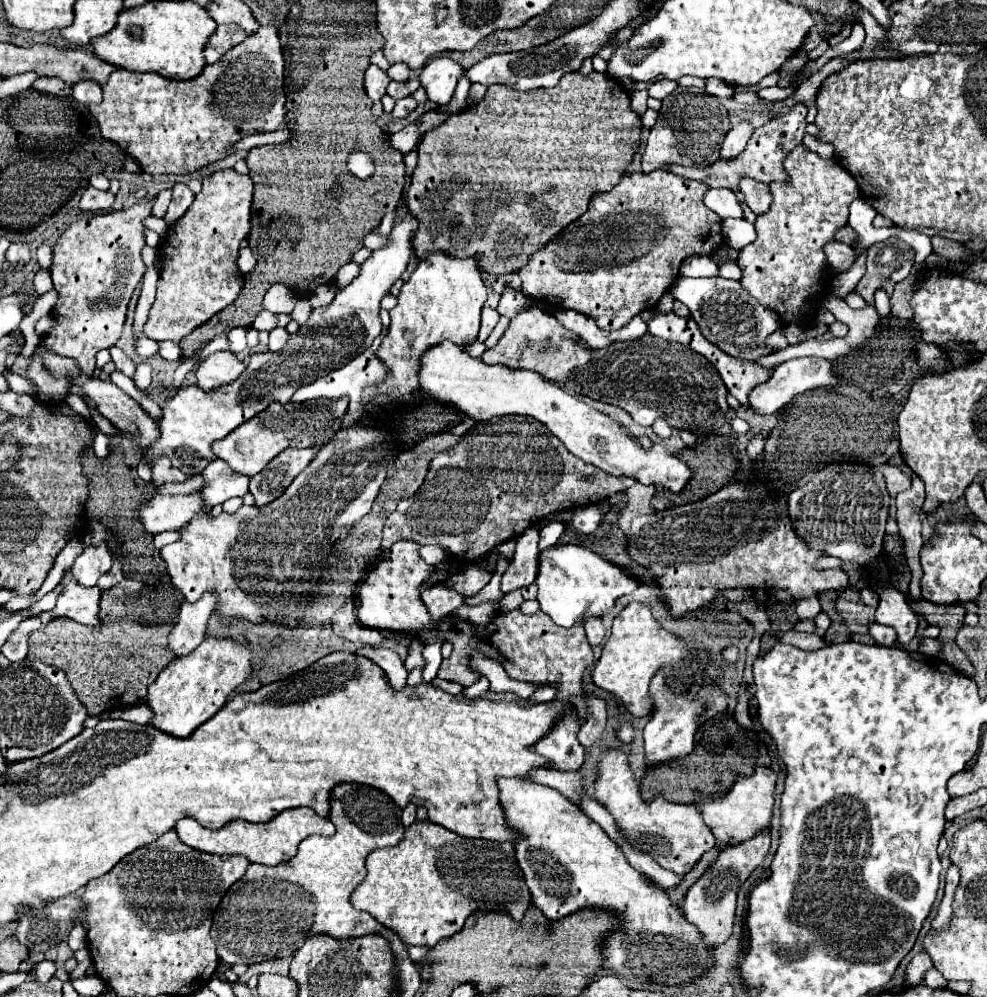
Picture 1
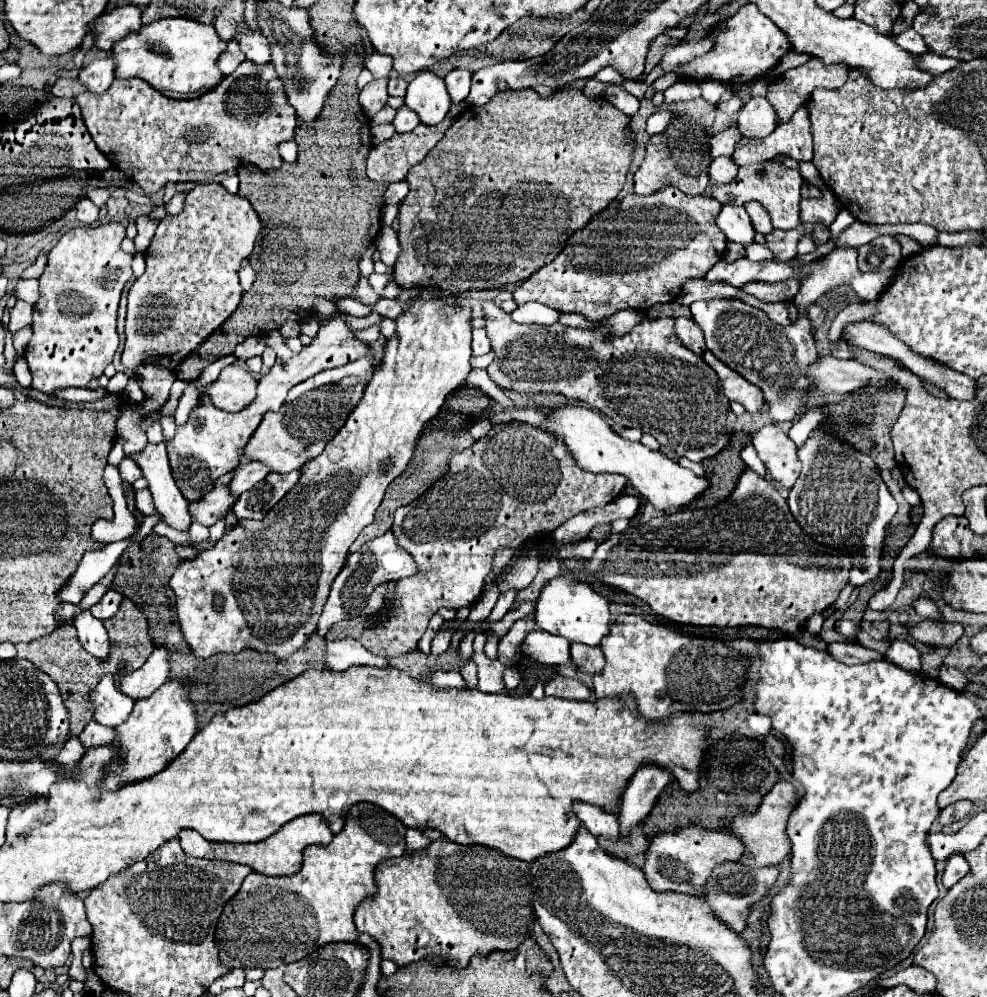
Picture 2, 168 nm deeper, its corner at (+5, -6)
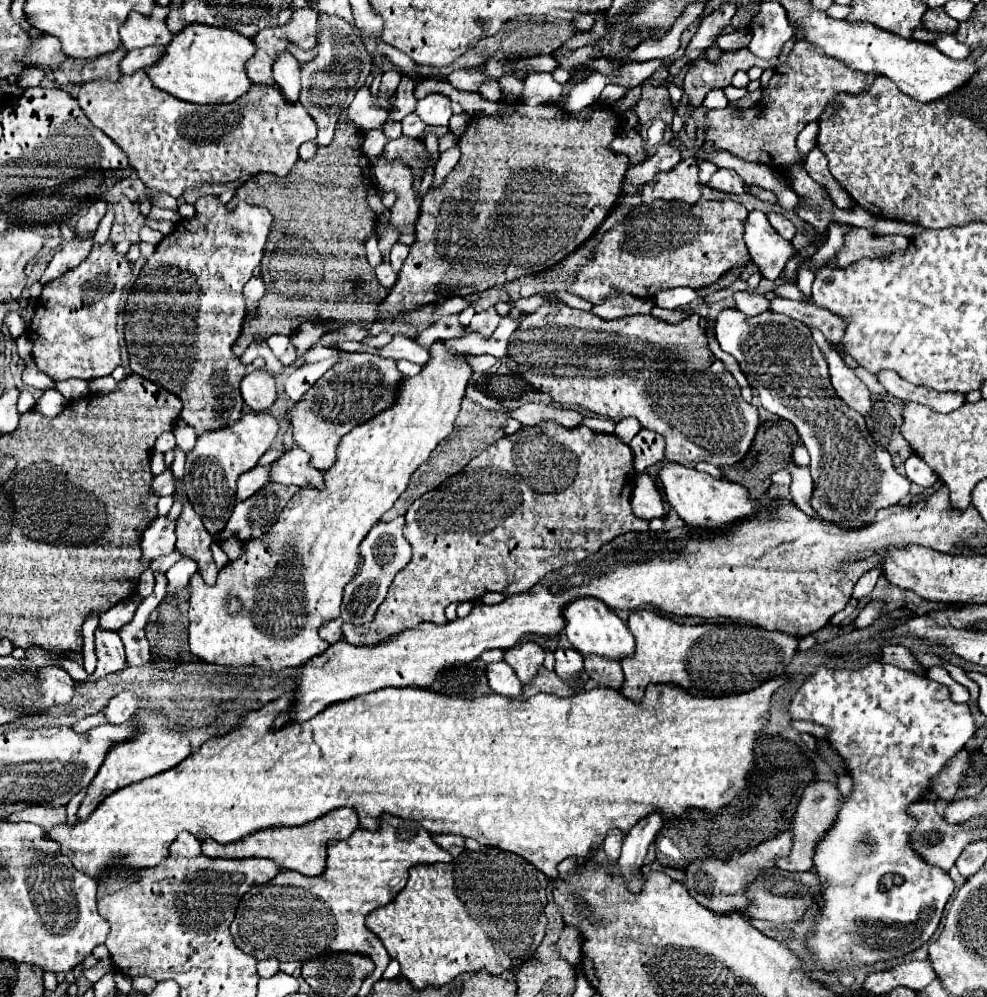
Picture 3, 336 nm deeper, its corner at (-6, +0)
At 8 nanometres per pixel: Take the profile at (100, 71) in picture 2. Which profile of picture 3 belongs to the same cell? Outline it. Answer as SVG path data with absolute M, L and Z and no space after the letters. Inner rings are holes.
M143 47L143 49L133 49L127 53L127 57L121 61L121 71L123 75L131 75L139 69L147 69L155 65L163 57L165 49L163 47Z

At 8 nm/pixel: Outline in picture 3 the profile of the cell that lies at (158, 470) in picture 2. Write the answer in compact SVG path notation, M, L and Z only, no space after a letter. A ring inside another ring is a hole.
M185 501L183 513L177 523L175 549L181 551L183 557L197 561L199 573L207 585L215 585L217 573L219 573L213 563L213 557L211 557L211 543L213 543L211 533L207 533L207 529L203 529L199 515L191 509L191 503Z

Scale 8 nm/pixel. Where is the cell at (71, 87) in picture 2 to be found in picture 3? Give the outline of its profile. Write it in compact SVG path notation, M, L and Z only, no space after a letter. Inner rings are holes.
M119 47L113 53L107 53L107 55L101 55L101 57L93 59L93 61L89 61L83 67L83 79L85 81L93 81L93 79L111 79L111 81L117 81L121 77L119 63L121 63L121 59L125 55L127 55L127 49Z

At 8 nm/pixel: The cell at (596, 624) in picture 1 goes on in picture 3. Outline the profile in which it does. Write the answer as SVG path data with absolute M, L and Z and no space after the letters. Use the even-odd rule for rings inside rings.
M585 657L585 669L601 687L619 691L623 685L623 669L617 661L603 661L603 657Z

